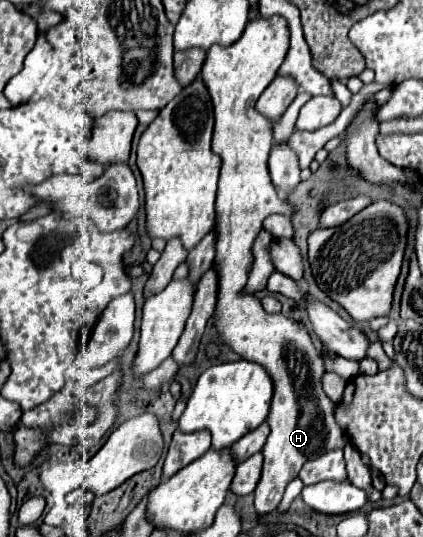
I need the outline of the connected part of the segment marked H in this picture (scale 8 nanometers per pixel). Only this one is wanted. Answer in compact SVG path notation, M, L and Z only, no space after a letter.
M273 16L271 20L255 18L247 24L243 36L227 46L227 48L211 48L207 52L207 60L203 64L203 82L209 90L209 96L213 100L213 110L215 110L215 132L213 132L213 152L221 156L223 166L219 174L219 190L217 190L217 202L215 202L215 260L213 260L213 270L217 272L217 304L213 312L213 326L217 330L219 342L227 344L233 352L237 352L243 360L257 362L263 366L271 380L273 380L273 400L271 400L271 410L267 416L267 424L271 428L271 434L263 446L263 474L261 480L255 488L255 508L259 514L267 514L275 510L283 498L285 486L299 474L301 466L317 458L325 452L343 448L347 444L345 434L341 428L337 428L337 422L333 420L333 402L327 398L327 394L321 388L321 376L325 372L321 356L317 354L309 332L293 322L293 319L278 314L265 314L261 308L261 302L255 294L245 294L245 284L249 278L249 270L253 266L253 240L261 232L261 222L269 214L293 214L293 204L287 204L281 200L281 196L275 192L269 170L267 170L267 160L269 152L273 146L273 136L269 128L269 122L265 116L255 112L255 102L263 94L263 90L271 84L271 80L277 76L277 68L281 66L281 60L285 58L285 52L289 48L289 30L285 20L281 16Z

